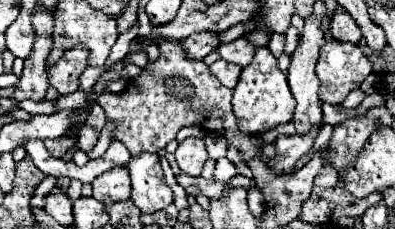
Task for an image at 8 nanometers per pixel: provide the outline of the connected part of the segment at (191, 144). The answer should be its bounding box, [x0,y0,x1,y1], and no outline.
[175,137,207,177]

